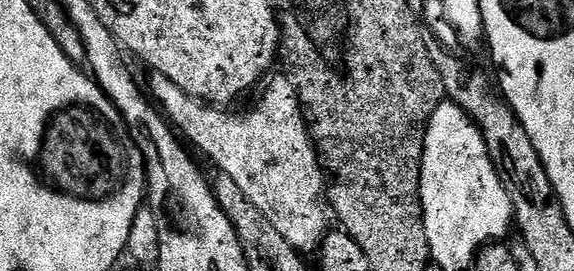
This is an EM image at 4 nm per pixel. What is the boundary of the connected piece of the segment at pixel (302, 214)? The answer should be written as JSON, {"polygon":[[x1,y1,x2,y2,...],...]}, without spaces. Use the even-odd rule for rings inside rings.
{"polygon":[[154,73,151,76,148,91,153,102,185,139,185,142,195,152,203,151,218,166,217,170,221,174,232,177,232,181,240,185,244,197,248,197,248,201,252,201,252,205,256,205,256,209,260,209,260,213,264,213,264,217,272,221,272,226,282,234,284,241,288,241,288,245,292,245,300,253,317,252,328,230,328,224,326,224,328,207,324,202,324,183,322,187,324,167,320,162,314,141,310,137,310,130,306,127,300,97,289,75,279,73,274,80,271,78,265,84,267,87,266,92,262,95,262,100,251,111,246,111,243,115,233,115,230,109,219,109,217,106,203,103,202,100,184,93,180,85,176,85,164,75]]}

